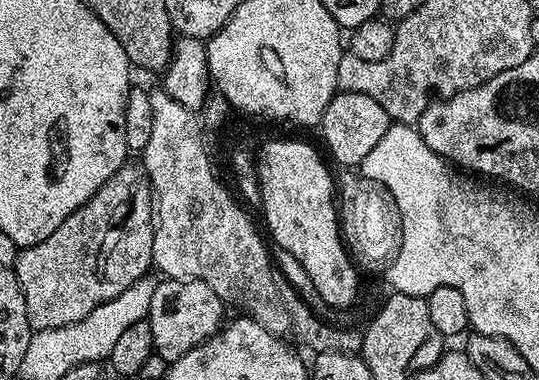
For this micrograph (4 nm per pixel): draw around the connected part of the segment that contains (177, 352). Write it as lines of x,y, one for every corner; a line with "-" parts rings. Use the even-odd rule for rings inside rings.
173,278
157,281
146,319
150,324
150,333
154,335
153,351
170,364
176,362
221,329
225,321
224,310
225,302
217,296
214,288
210,288
210,284

